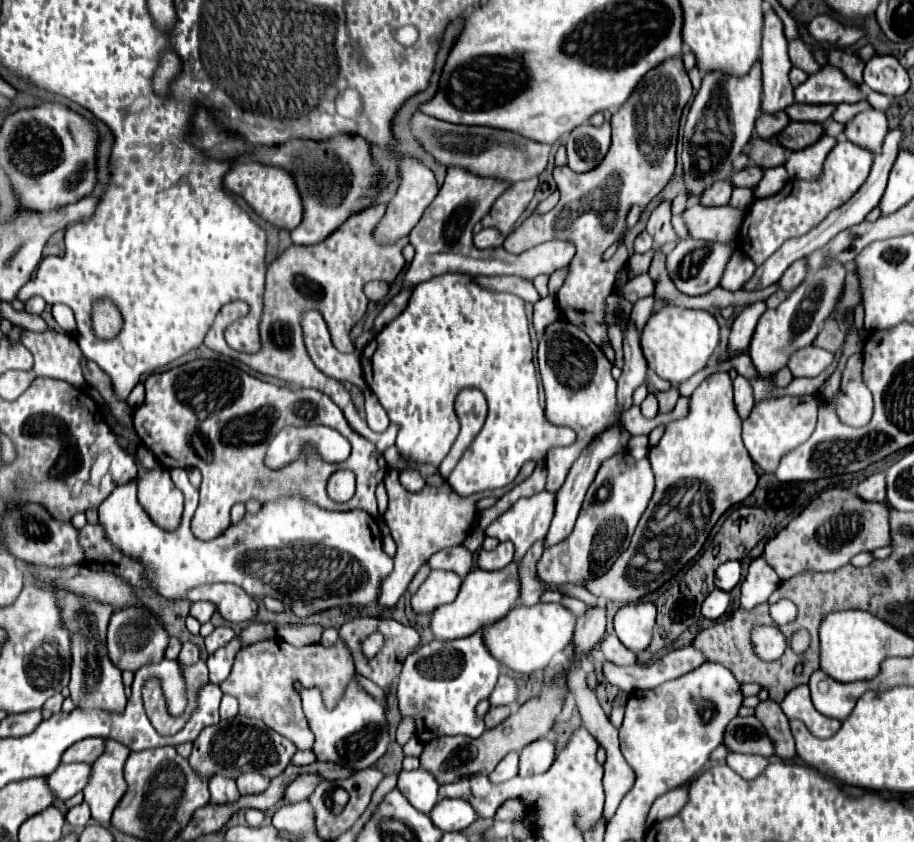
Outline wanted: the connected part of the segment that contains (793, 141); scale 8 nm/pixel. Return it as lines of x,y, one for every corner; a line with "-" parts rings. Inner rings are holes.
790,123
778,135
778,143
790,151
798,151
808,145
814,145
822,135
824,135
822,123

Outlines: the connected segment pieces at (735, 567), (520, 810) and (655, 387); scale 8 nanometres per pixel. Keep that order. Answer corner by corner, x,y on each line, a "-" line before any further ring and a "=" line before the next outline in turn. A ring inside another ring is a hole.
728,561
728,563
722,563
716,571
716,587
722,589
722,591
732,591
738,581
742,577
742,565
740,561
=
511,799
506,801
506,803
498,809
496,817
498,817
498,819
521,820
526,814
526,809
526,803
522,803
520,799
=
654,373
648,375
646,385
648,385
648,391
650,391
650,393
652,393
652,391
668,391
668,389
670,389
670,383
666,383
664,379
660,379
660,377
654,375

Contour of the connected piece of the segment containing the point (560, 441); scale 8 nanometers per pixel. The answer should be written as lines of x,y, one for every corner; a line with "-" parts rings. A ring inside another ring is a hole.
444,273
416,285
406,309
366,345
360,359
366,383
372,391
376,391
376,397
386,409
390,421
400,427
396,439
398,451
416,463
430,463
436,467
454,445
460,431
460,423
454,413
454,399
458,391
476,387
486,395
488,417
484,429
474,437
472,445
464,451
448,477
450,487
458,495
468,497
472,493
510,485
526,461
540,463
550,447
570,445
576,437
572,429
554,427
546,421
544,407
538,399
538,379
532,357
528,317
520,297
484,289
466,273

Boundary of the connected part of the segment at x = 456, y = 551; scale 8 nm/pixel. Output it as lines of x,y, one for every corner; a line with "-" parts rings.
462,545
450,547
450,549
444,549
444,551
438,551
436,555
432,555
428,561
428,567
454,571
460,577
464,577
464,575
468,575
468,571
472,567
472,553
468,549
464,549

